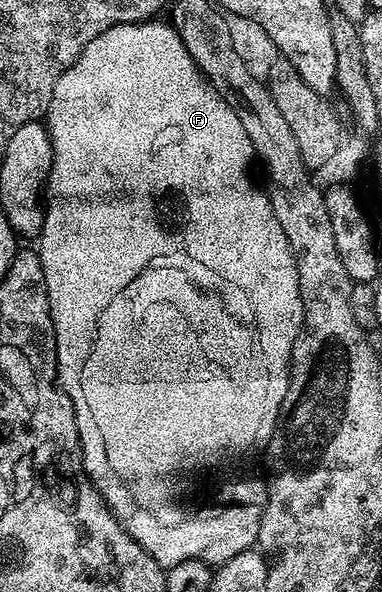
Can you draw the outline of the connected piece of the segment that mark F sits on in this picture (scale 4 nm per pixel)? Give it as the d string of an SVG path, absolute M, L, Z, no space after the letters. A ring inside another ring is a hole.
M150 18L142 20L139 24L116 24L107 30L103 30L103 34L99 34L99 38L91 38L91 42L87 42L83 54L79 54L79 58L59 78L59 82L55 82L55 90L51 94L49 110L43 117L49 130L49 141L53 147L53 165L49 171L47 181L47 203L44 205L45 221L39 237L39 243L41 243L39 251L43 262L43 278L47 278L47 298L51 306L51 318L55 326L55 338L57 340L57 378L61 391L67 393L73 403L77 429L81 439L81 455L85 461L86 476L93 481L97 491L105 497L107 506L112 510L114 518L123 525L128 533L133 534L135 540L162 567L170 568L178 565L179 562L196 559L205 560L211 566L220 566L227 563L231 558L235 558L235 554L250 551L256 545L253 543L259 540L261 536L261 516L265 512L267 499L266 485L262 481L260 484L257 480L248 480L245 476L239 477L238 480L232 480L229 476L213 476L205 484L205 496L207 499L213 500L221 492L221 500L225 504L212 504L209 500L193 500L192 494L189 493L189 483L192 482L193 475L196 472L205 472L208 468L218 468L221 472L227 471L228 468L241 468L245 464L244 456L251 455L256 448L257 451L264 449L275 427L275 417L281 412L283 398L287 398L293 347L297 341L297 335L305 327L305 311L303 310L303 298L299 290L297 267L295 266L293 251L289 245L289 239L287 234L283 234L283 226L279 226L279 222L275 218L266 189L264 187L257 188L256 182L253 181L253 164L255 168L253 143L251 138L247 138L247 130L243 130L243 122L239 118L239 114L211 87L203 73L197 69L197 63L193 61L191 54L187 54L187 46L183 46L177 29L173 27L172 23L160 24L159 21L160 19ZM124 496L138 504L137 520L125 509L125 504L121 501Z

